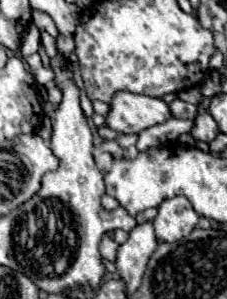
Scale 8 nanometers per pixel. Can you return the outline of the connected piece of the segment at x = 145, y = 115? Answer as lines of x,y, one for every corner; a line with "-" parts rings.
117,93
111,101
107,125
119,133
139,133
153,125
165,123
171,117
169,103
163,99
135,93

